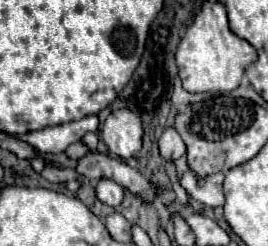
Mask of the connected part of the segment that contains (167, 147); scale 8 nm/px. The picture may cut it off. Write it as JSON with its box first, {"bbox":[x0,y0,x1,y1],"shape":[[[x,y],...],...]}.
{"bbox":[158,128,186,160],"shape":[[[166,128],[158,140],[158,146],[164,160],[178,160],[186,152],[186,144],[176,132],[176,128]]]}

